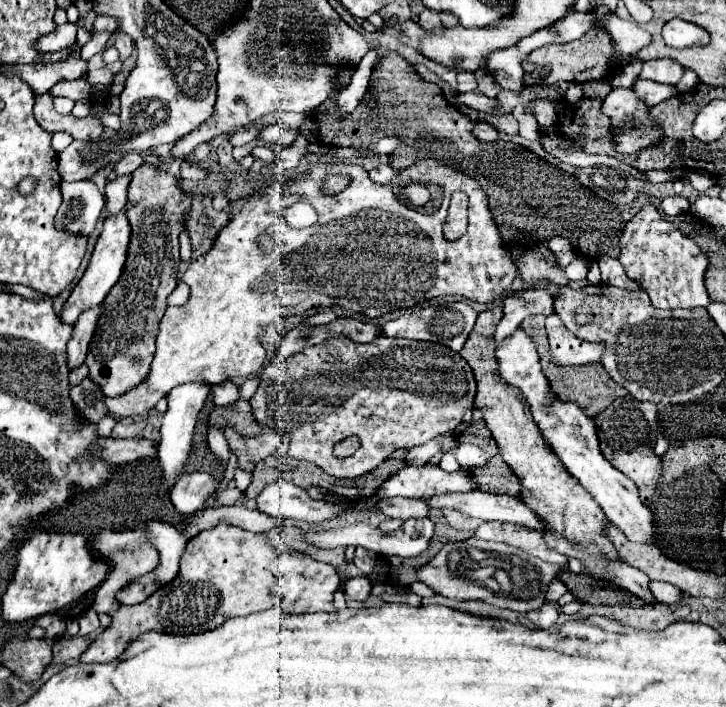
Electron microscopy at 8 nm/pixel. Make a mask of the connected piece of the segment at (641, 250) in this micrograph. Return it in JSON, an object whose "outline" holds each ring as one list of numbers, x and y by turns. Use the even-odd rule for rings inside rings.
{"outline":[[654,205,642,207,620,235,620,257,624,271,630,279,640,283,658,309,694,309,706,307,710,297,704,287,702,273,708,269,708,257,672,223,664,221]]}

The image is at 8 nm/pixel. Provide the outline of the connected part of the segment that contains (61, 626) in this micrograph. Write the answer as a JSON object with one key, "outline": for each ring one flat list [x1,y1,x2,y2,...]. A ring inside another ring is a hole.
{"outline":[[48,613,36,618,35,625,47,630,49,639,56,639,64,634,66,621,57,614]]}

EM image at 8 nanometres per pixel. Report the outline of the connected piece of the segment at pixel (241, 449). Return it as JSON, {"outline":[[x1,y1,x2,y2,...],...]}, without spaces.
{"outline":[[230,425,230,427,222,427,222,433,224,433,230,449,236,453,238,465,246,473,252,473,258,461,272,455,278,449,280,439,282,439,282,435,276,429,258,435,258,437,242,437]]}

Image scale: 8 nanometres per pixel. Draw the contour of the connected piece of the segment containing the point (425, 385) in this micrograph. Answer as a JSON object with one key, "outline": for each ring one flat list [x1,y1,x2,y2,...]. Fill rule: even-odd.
{"outline":[[330,337,320,345,306,347,284,361,274,359,268,367,264,367,260,373,260,385,250,399,250,405,260,423,272,427,286,425,284,429,290,435,288,457,312,461,328,475,354,479,372,471,396,449,412,449,456,429,462,415,472,409,474,395,476,381,470,365,444,345,392,337,376,337,372,343,360,345,344,337],[346,435,356,435,360,439,364,445,364,457,334,457,334,445]]}

